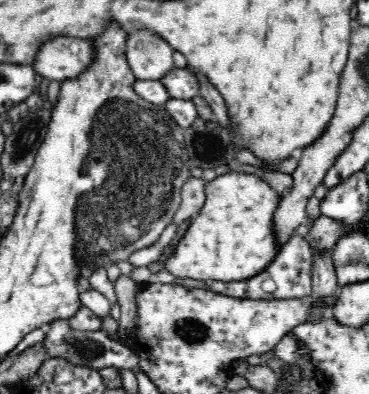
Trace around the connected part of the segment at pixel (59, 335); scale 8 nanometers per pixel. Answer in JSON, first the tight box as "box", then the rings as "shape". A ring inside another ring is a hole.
{"box":[44,320,139,370],"shape":[[[54,320],[46,329],[44,347],[46,357],[64,358],[72,364],[90,366],[93,369],[101,370],[105,367],[116,367],[126,370],[139,370],[138,358],[127,345],[127,341],[113,341],[102,330],[98,331],[74,331],[70,328],[68,320]]]}

